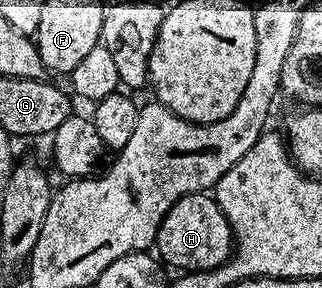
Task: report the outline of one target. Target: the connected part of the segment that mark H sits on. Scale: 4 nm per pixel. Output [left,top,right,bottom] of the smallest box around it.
[156,193,232,272]

